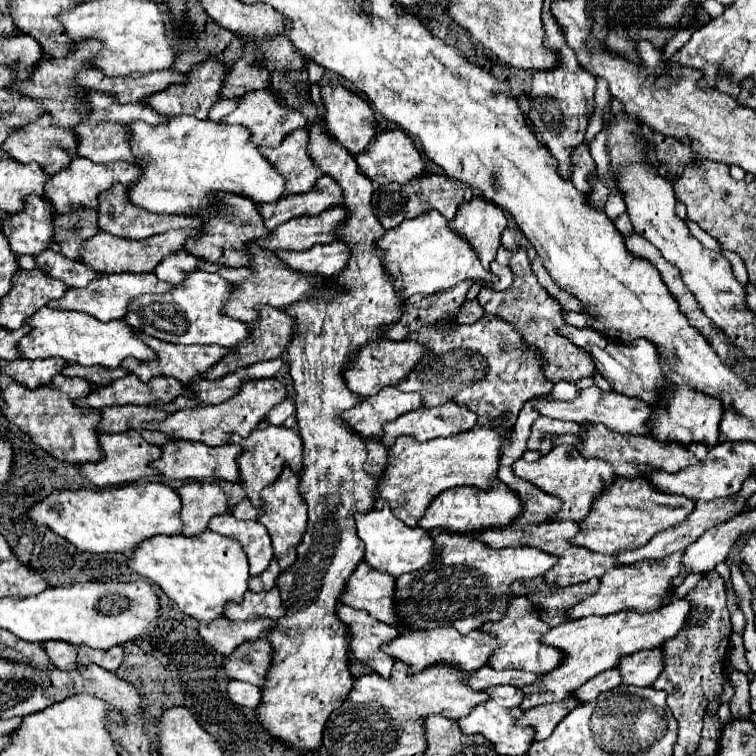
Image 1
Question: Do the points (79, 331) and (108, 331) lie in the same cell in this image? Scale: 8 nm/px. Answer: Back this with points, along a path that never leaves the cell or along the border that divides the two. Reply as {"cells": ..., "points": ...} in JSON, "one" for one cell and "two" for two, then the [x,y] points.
{"cells":"one","points":[[94,330]]}

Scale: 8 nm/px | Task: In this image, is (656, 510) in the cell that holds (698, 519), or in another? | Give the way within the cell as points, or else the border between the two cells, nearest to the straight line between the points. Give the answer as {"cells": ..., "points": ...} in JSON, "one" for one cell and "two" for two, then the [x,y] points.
{"cells":"two","points":[[614,555],[620,551],[635,550],[635,548],[645,546],[655,534],[667,530],[667,528],[678,526],[694,510],[696,501]]}

